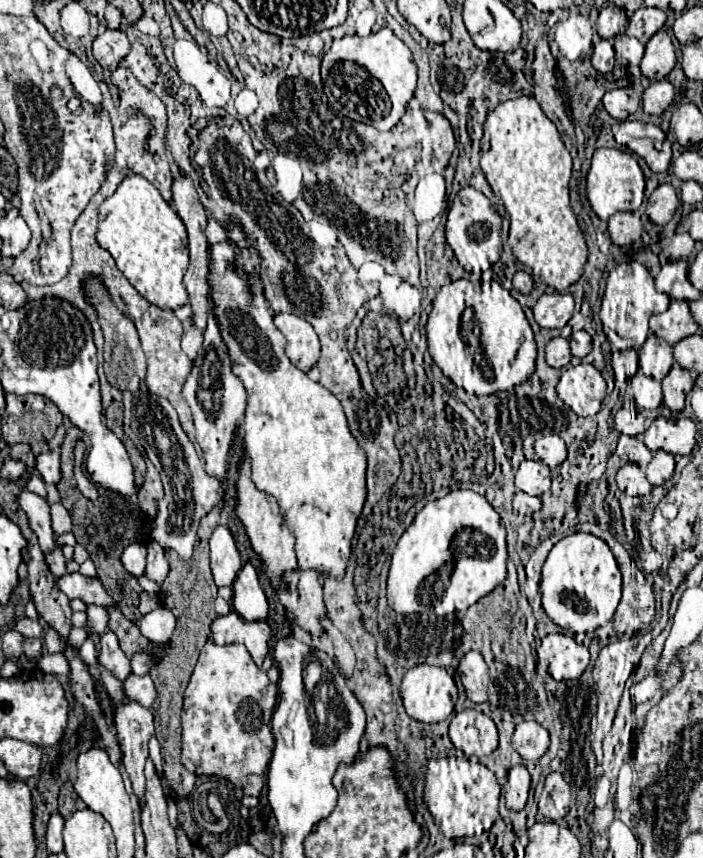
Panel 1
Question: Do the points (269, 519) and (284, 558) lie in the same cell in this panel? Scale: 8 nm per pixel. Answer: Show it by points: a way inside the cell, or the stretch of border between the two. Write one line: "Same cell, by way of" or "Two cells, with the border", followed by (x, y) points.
Same cell, by way of (268, 541)

